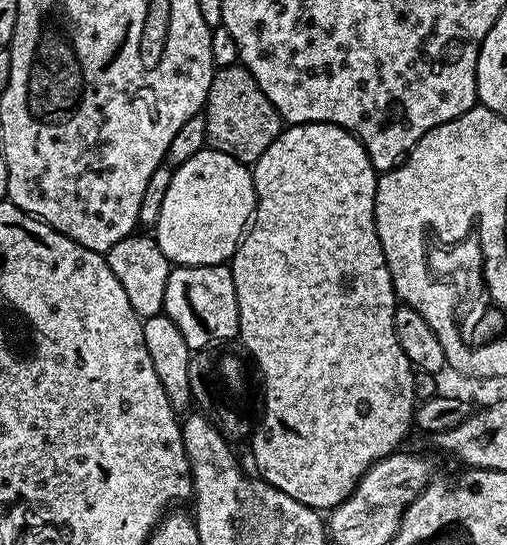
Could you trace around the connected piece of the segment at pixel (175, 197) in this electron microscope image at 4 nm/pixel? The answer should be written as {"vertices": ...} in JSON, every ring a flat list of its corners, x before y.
{"vertices":[[211,147,175,166,154,236,162,255,177,265,222,265,236,252,256,211,251,168]]}

